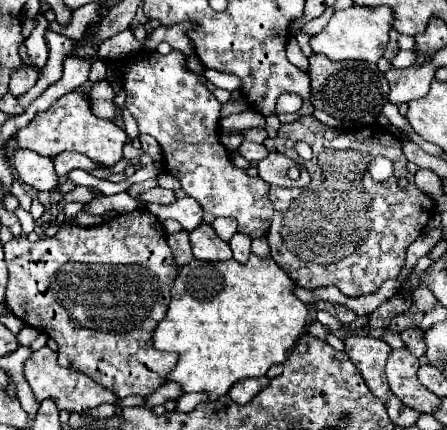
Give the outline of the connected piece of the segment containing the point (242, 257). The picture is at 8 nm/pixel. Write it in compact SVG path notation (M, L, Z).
M236 232L230 240L230 248L234 252L234 260L238 262L246 262L250 258L250 244L252 244L252 238L250 236L244 236L240 232Z

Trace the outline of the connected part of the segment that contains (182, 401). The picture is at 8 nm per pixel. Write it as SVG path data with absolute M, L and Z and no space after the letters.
M190 392L190 394L182 394L176 400L176 412L192 412L198 404L208 400L208 392Z

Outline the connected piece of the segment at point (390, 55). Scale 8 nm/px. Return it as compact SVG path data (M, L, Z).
M392 30L390 32L390 42L388 42L388 46L386 46L386 52L384 52L384 58L388 58L388 60L394 60L396 58L396 54L400 52L400 46L398 46L398 32L396 30Z

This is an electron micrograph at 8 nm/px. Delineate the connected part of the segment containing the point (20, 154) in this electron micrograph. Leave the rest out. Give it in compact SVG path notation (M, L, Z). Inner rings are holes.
M22 148L16 150L12 156L12 166L14 166L16 176L32 188L52 190L58 184L52 160L38 156L36 152L28 152Z

